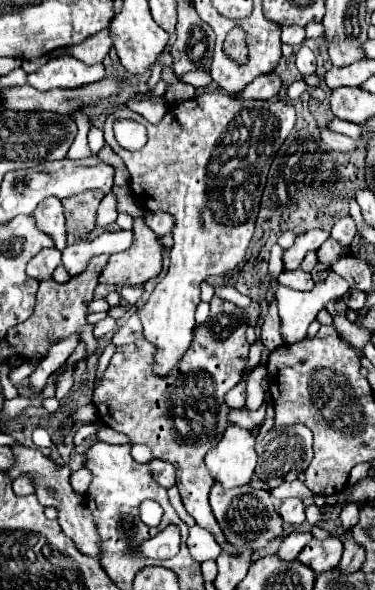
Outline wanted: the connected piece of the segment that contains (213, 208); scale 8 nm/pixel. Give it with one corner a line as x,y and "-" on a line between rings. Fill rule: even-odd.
218,91
200,93
194,99
182,101
180,105
170,105
166,115
158,125
148,123
142,115
120,107
106,117
104,123
104,141
122,157
130,171
130,189
134,191
140,205
148,211
164,211
174,219
174,247
170,251
170,267
164,279
156,285
154,293
138,309
138,317
142,323
142,337
156,347
152,373
158,377
166,377
182,359
192,343
194,331
194,313
200,303
200,285
210,275
220,275
232,271
248,249
248,243
254,233
254,223
260,207
260,197
266,185
266,175
272,165
272,159
284,139
290,135
296,123
296,111
286,101
238,101
232,95
224,95
-
116,119
134,119
146,125
148,143
132,153
122,149
112,133
112,123

